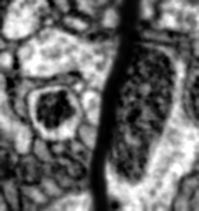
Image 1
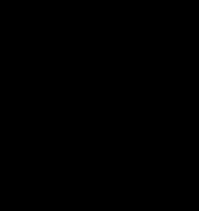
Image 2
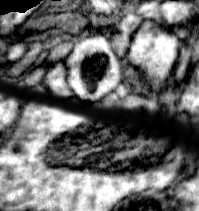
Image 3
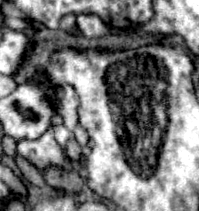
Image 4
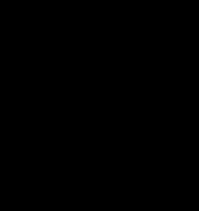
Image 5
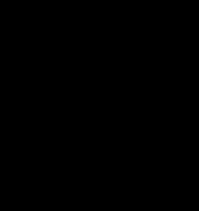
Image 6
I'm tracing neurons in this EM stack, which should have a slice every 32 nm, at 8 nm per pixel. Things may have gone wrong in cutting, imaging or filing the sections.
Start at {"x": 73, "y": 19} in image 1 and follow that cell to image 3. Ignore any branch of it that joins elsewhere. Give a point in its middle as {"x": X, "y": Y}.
{"x": 182, "y": 68}

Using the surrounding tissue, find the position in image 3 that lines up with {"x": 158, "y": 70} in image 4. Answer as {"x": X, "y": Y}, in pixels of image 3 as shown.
{"x": 156, "y": 149}

